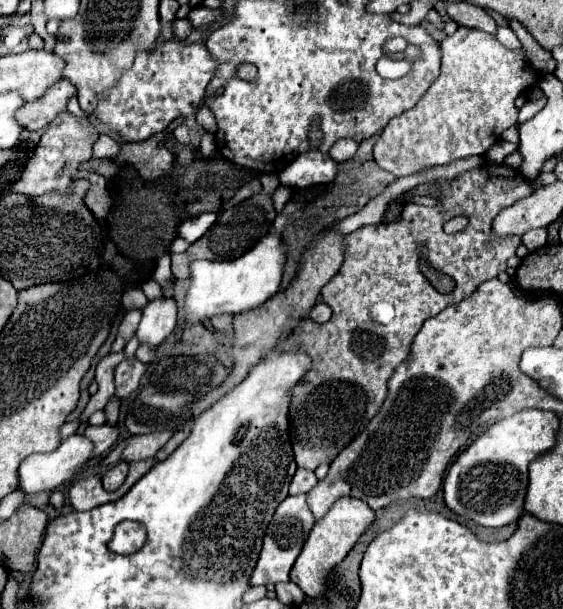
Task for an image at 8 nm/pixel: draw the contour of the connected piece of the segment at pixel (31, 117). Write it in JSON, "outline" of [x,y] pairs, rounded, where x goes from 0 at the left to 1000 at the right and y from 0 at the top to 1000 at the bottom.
{"outline":[[[107,130],[107,136],[96,136],[82,156],[36,176],[36,182],[28,182],[28,199],[50,215],[67,215],[82,209],[107,182],[114,182],[128,156],[135,156],[131,140],[117,130]]]}

